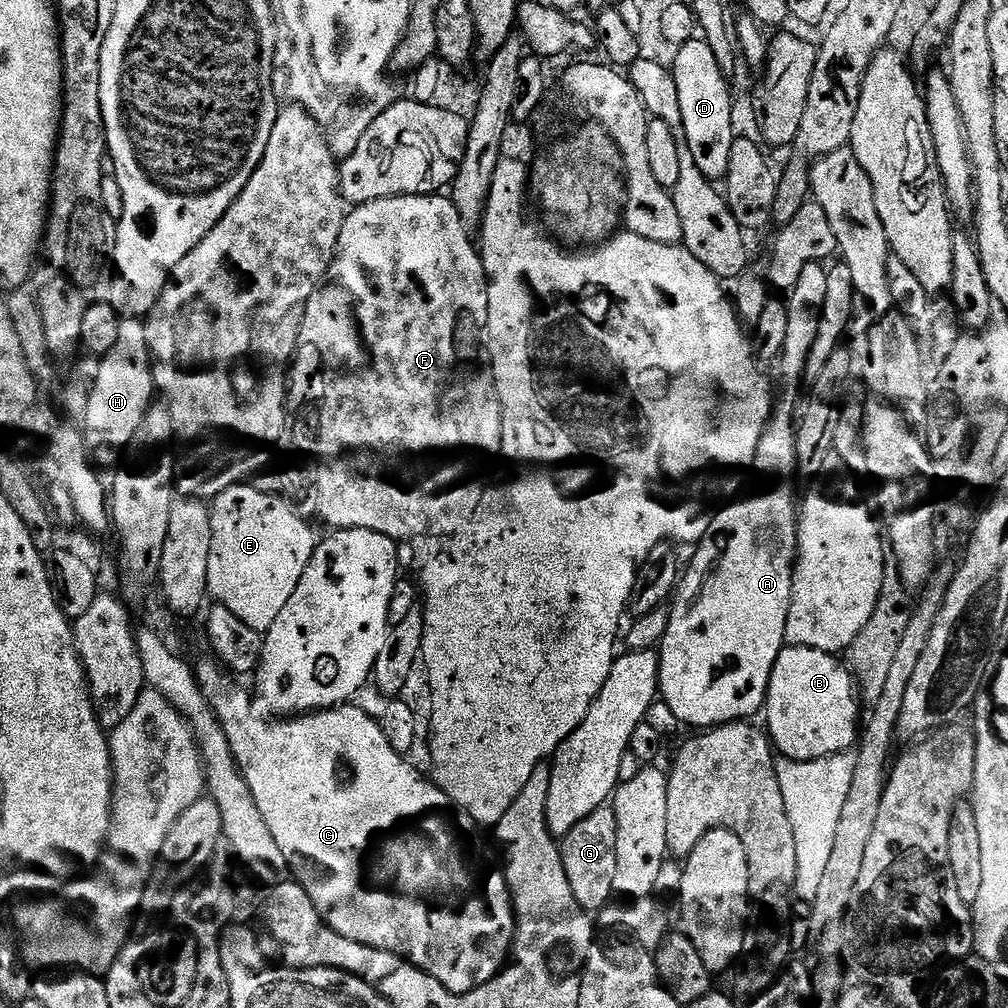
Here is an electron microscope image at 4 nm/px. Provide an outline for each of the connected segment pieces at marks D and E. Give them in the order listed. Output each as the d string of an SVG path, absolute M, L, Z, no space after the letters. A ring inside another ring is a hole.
M702 38L679 45L676 61L670 64L672 77L678 86L678 106L682 106L682 126L686 126L686 142L694 163L708 180L723 181L730 166L732 132L732 92L728 89L726 74L718 66L710 46Z
M251 483L235 484L218 493L211 501L212 541L210 542L210 570L208 571L208 595L226 610L231 610L246 626L262 634L274 626L274 618L290 602L290 594L302 582L302 574L310 562L318 543L315 531L304 532L308 524L300 524L300 517L292 520L297 512L293 505L283 504L280 500L268 500L260 488L252 488Z

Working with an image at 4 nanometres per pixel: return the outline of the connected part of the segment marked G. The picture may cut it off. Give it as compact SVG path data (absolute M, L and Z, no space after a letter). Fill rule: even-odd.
M605 806L582 818L570 834L559 841L562 866L566 866L566 878L570 878L570 890L589 914L599 914L614 900L614 874L618 870L618 818L615 807Z

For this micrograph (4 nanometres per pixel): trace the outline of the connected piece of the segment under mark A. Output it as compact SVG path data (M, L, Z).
M772 488L769 492L756 492L753 496L744 496L741 500L733 499L725 503L713 515L712 525L708 533L695 545L696 553L692 556L692 565L679 577L678 587L674 592L668 613L670 626L666 626L666 634L659 646L660 654L660 690L659 695L674 714L678 714L681 725L688 724L692 730L711 730L722 724L734 724L747 721L756 711L765 707L768 698L768 683L774 670L774 662L781 648L785 647L784 631L788 621L788 611L792 605L792 574L798 559L798 507L796 496L788 488Z

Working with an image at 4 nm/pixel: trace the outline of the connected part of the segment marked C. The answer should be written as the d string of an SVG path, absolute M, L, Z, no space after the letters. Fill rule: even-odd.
M207 658L200 665L195 665L195 673L197 682L200 684L200 688L204 691L205 698L209 700L210 706L213 708L214 714L217 716L218 722L221 723L222 730L225 731L226 739L230 744L230 750L233 752L233 757L236 760L236 764L240 769L240 773L243 776L246 786L250 788L250 794L253 795L254 803L258 806L259 813L262 814L263 821L266 822L267 829L274 836L278 847L283 853L283 857L286 858L288 863L288 871L291 879L295 880L296 883L300 884L305 890L306 894L310 894L310 902L314 902L314 906L318 910L318 914L323 918L324 921L330 926L330 930L334 930L338 934L342 934L342 938L350 938L350 942L362 942L362 946L370 946L371 948L377 948L383 952L389 952L395 956L400 956L404 960L407 960L409 964L413 964L414 967L422 969L426 974L430 974L430 978L434 978L438 982L442 982L445 993L452 993L454 997L459 997L467 992L472 992L478 986L482 986L486 982L490 982L496 975L499 974L504 965L508 963L510 959L510 953L512 950L512 937L516 934L516 909L512 905L512 891L508 888L508 879L504 876L503 867L491 864L478 849L472 845L472 840L467 836L466 833L460 829L461 817L454 811L454 805L451 798L437 786L435 780L429 778L427 775L424 776L415 768L414 765L408 761L398 750L394 750L394 746L390 746L390 742L386 742L386 734L382 734L382 726L380 725L379 719L375 715L371 716L368 712L363 712L360 708L355 708L355 703L349 702L346 704L337 704L335 708L321 708L318 712L310 712L307 714L297 714L291 718L272 718L276 720L268 721L263 716L265 713L252 705L252 696L243 688L240 683L237 682L215 659Z

